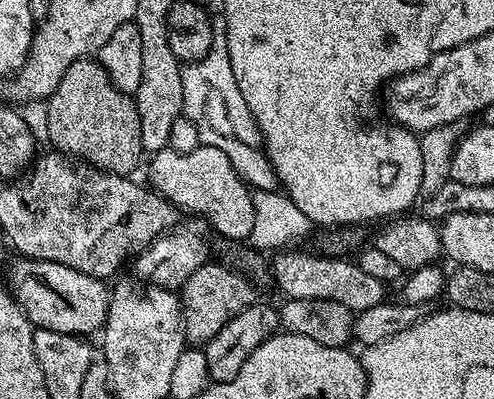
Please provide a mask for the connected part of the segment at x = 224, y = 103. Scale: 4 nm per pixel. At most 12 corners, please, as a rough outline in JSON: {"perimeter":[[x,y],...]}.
{"perimeter":[[224,19],[186,63],[183,116],[246,185],[279,181],[235,74]]}

